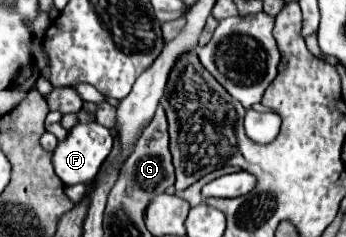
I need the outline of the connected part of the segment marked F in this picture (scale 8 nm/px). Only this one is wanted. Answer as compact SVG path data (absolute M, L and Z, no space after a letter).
M79 123L69 131L65 141L57 143L53 157L51 157L51 163L53 163L57 177L65 185L75 185L75 183L87 185L99 173L99 167L107 159L107 155L111 153L111 147L113 147L113 137L111 137L107 127L103 127L99 123Z

